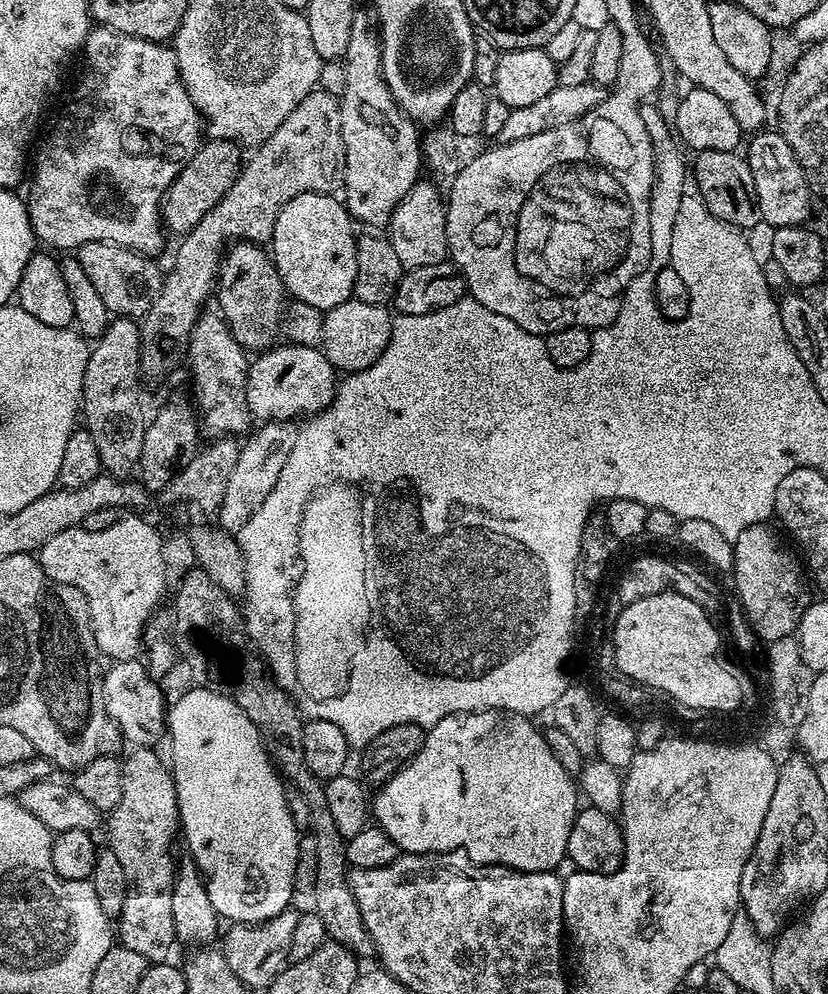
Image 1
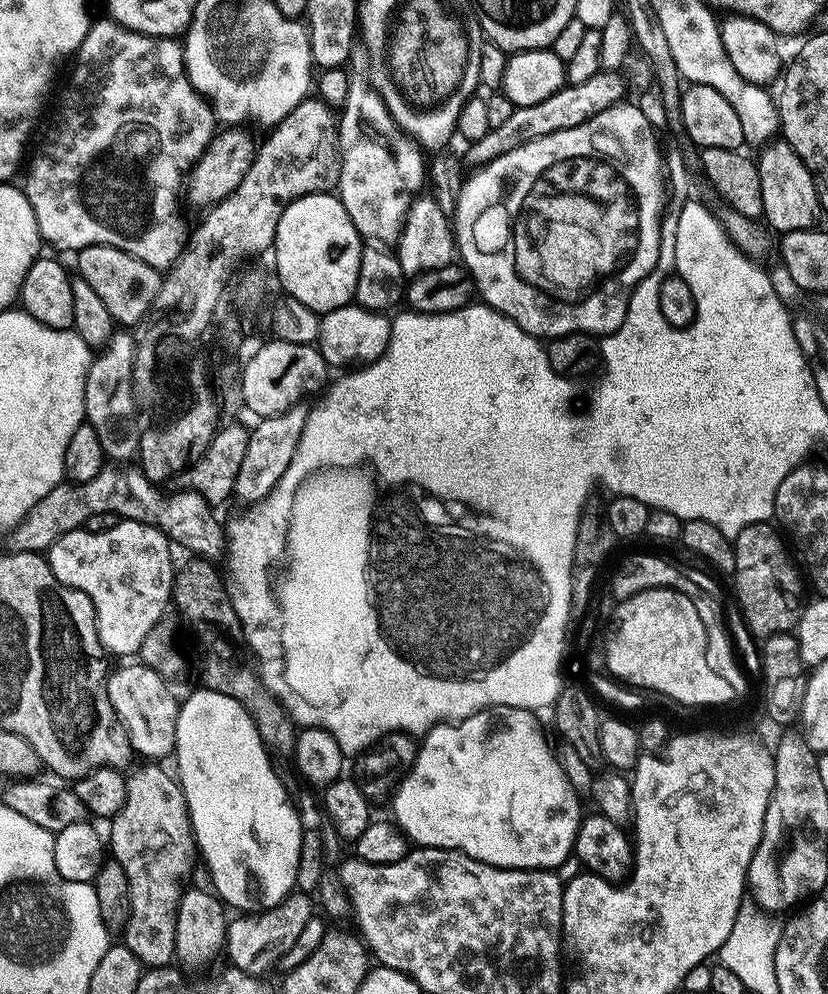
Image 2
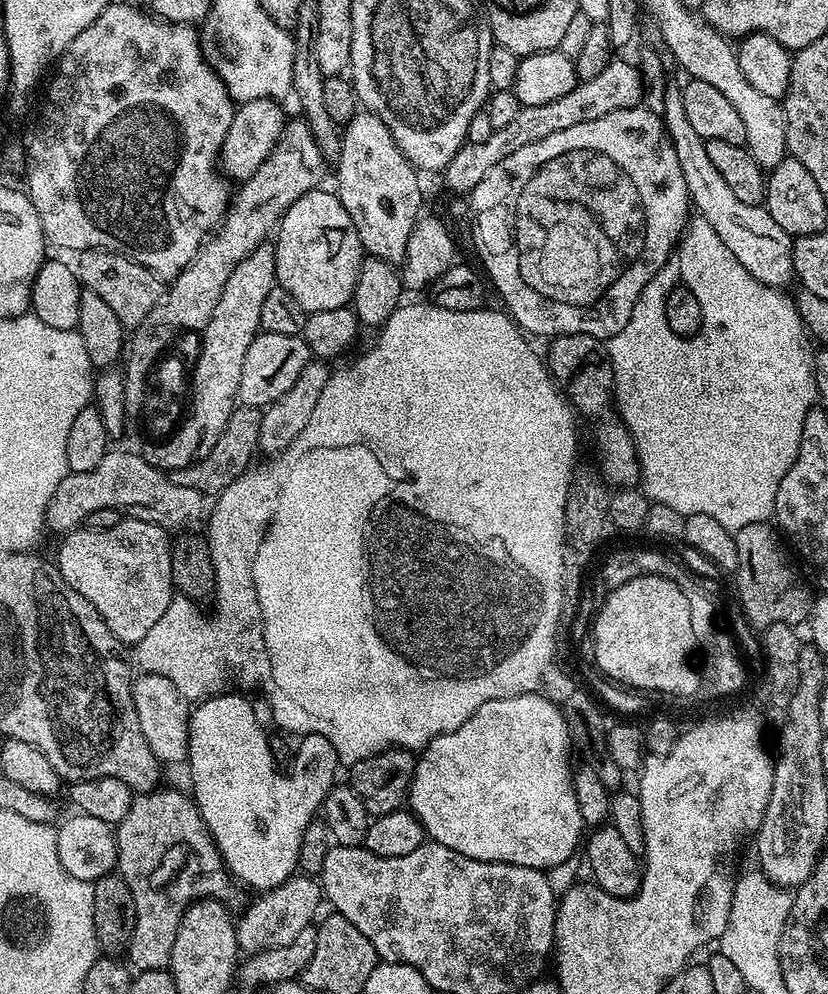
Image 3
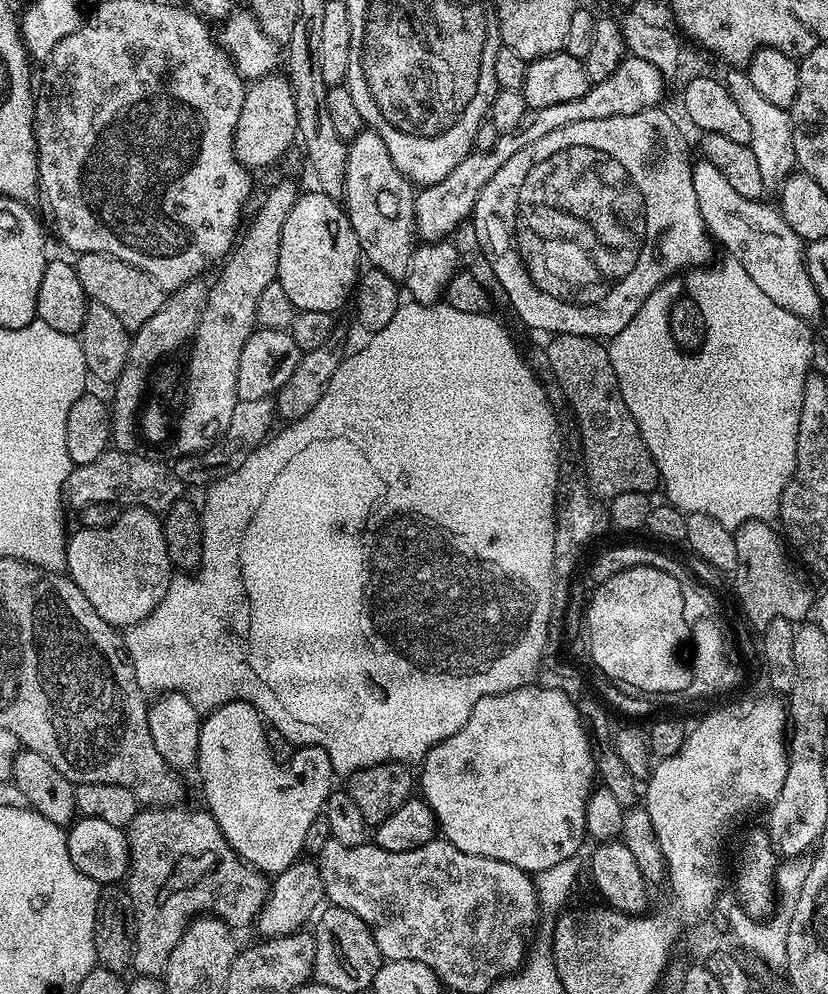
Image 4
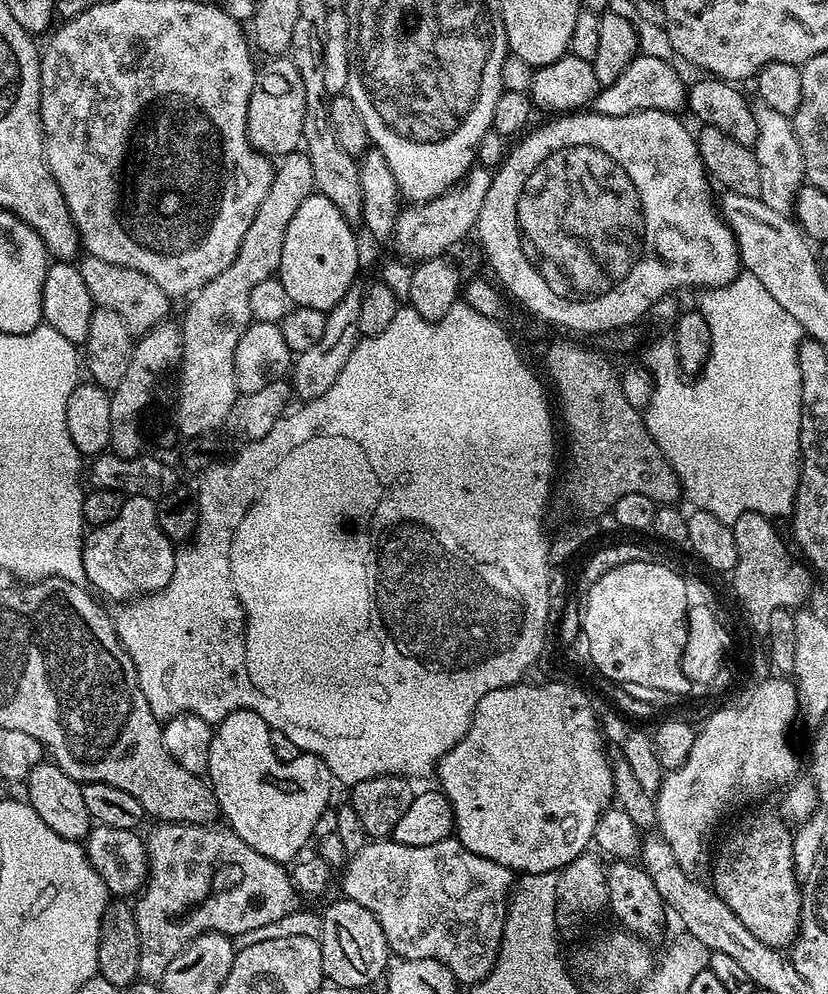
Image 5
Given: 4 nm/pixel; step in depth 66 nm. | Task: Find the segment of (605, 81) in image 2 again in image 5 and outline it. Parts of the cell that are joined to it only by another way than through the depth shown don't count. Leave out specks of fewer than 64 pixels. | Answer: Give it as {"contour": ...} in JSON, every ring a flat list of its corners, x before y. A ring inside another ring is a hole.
{"contour":[[637,54,610,82,610,86,601,88,594,101,594,110,603,116,625,116,642,110,662,110,663,112,679,113,687,105,688,89,686,80,676,73,674,63,662,58,648,57],[474,166,460,183,455,184,440,196,415,206,401,207,396,215,396,225,392,228,390,244,396,247,395,255,409,262,429,260,435,256,451,253,455,244,460,244,469,235,473,235,476,220,480,217,482,202,490,179,489,169]]}

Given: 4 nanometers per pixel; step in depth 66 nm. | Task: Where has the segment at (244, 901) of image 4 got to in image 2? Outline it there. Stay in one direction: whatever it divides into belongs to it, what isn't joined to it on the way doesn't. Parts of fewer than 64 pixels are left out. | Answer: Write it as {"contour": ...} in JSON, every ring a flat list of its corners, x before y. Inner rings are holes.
{"contour":[[156,762,145,763,145,768,140,768,136,773,131,773,128,776,128,785,126,786,126,802,122,802,122,810,116,815,111,817,110,824,112,824,112,840,110,836,110,856,111,859,117,860,122,866,122,870,126,870,126,878,130,886,130,918,128,919,127,926,124,927,122,933,122,943,125,944,136,957,139,958,141,965,149,968,157,968,158,966,166,966,172,964,175,952,175,924,176,915,178,914,179,902,183,898,186,891,187,880,192,876,192,859,195,861,198,856,198,849,196,846,196,838,192,835,192,823,190,822,190,814,186,806,186,798,184,791,180,788,179,779,171,771,163,772,160,769,161,765]]}

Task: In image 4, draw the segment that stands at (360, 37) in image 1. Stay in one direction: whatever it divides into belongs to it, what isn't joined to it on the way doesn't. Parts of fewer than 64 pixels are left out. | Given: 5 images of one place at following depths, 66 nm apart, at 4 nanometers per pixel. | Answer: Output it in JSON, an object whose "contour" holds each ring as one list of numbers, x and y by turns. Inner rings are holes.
{"contour":[[362,130,350,141,342,207,348,213,350,226,354,226,363,259,398,282,407,281,410,274,416,229,416,194,412,181,404,177,398,166,394,166,394,158,390,158,390,150,386,150,386,142,382,142,380,135]]}

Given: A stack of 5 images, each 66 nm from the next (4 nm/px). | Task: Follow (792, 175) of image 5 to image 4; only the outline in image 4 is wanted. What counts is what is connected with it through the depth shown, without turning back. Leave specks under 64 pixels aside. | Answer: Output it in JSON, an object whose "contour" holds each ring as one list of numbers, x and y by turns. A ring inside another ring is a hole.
{"contour":[[732,70,729,72,732,73,726,76,726,83,730,94,734,98,734,102,738,102,742,114,746,114,746,119,750,121,750,142,748,147,754,150,754,159,758,161,758,170,762,173,765,189,775,189,778,182,782,182,786,177,791,176,796,168,791,111,782,106,773,106,755,88,754,82,750,82,747,71]]}

